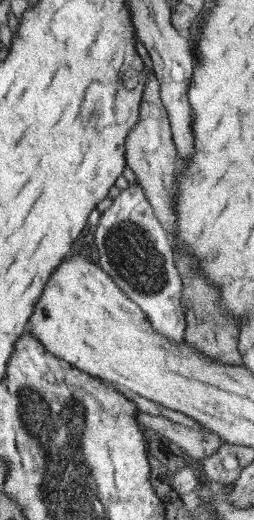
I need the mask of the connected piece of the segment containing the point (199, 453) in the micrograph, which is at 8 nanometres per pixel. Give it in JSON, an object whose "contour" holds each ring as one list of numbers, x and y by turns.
{"contour":[[136,412,135,422,142,423,162,435,166,441,177,445,189,458,202,460,210,457,224,441,208,429,202,427,184,427,162,416,154,416,146,412]]}

